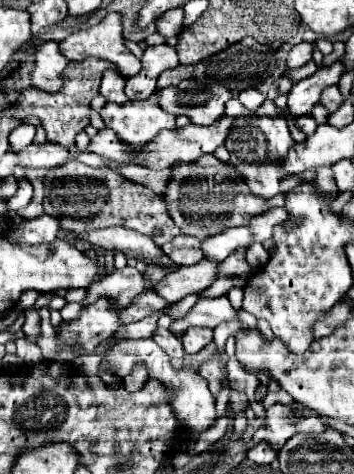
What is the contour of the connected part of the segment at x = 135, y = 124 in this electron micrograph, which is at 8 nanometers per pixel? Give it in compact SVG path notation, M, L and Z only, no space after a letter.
M156 93L144 101L128 101L124 105L106 103L100 117L108 129L114 129L124 143L134 143L134 147L138 143L150 143L162 129L176 129L176 117L158 107Z

